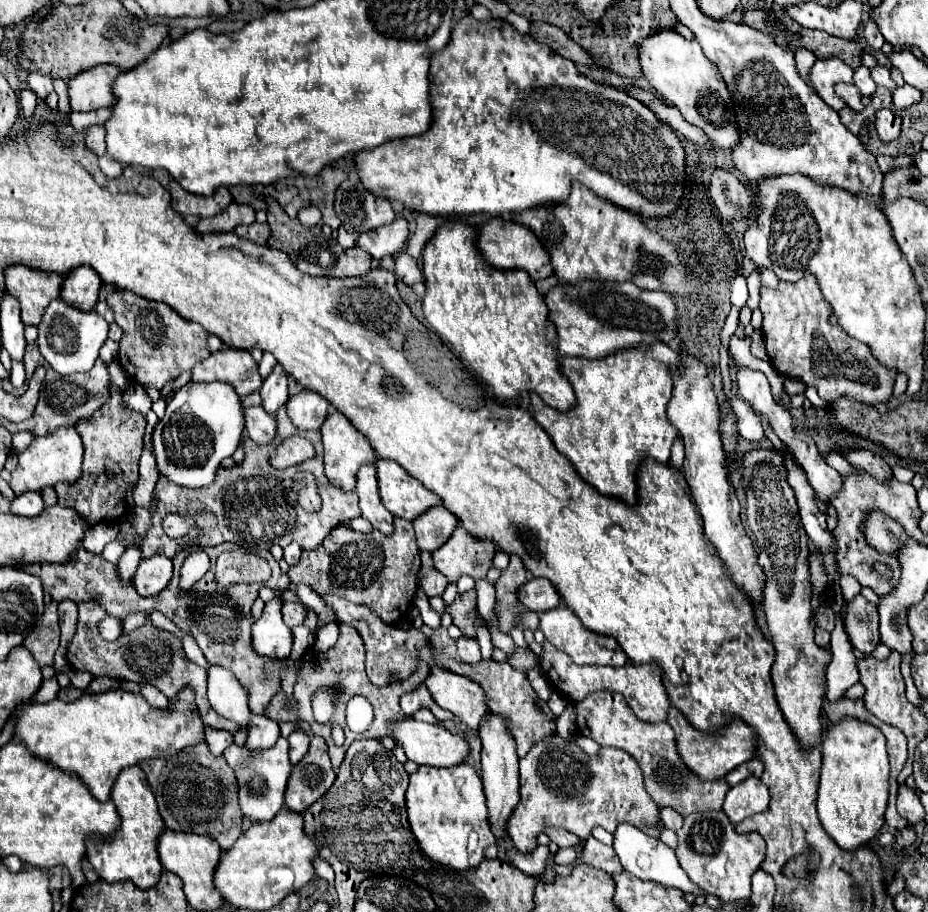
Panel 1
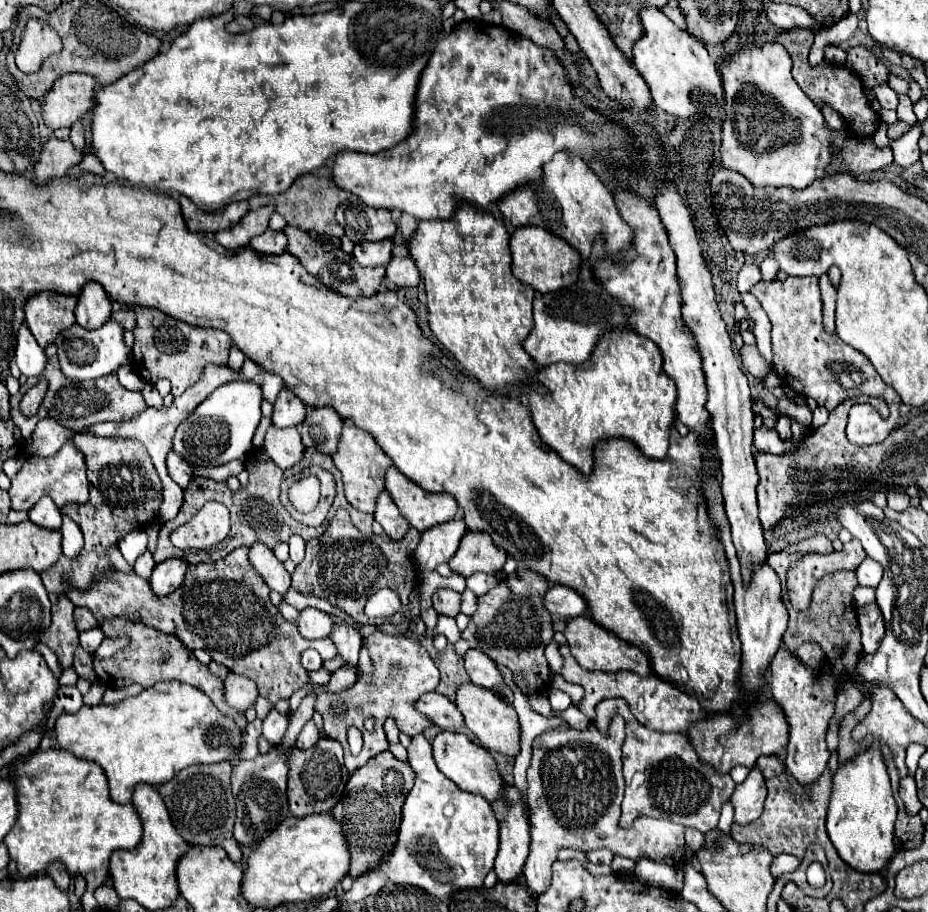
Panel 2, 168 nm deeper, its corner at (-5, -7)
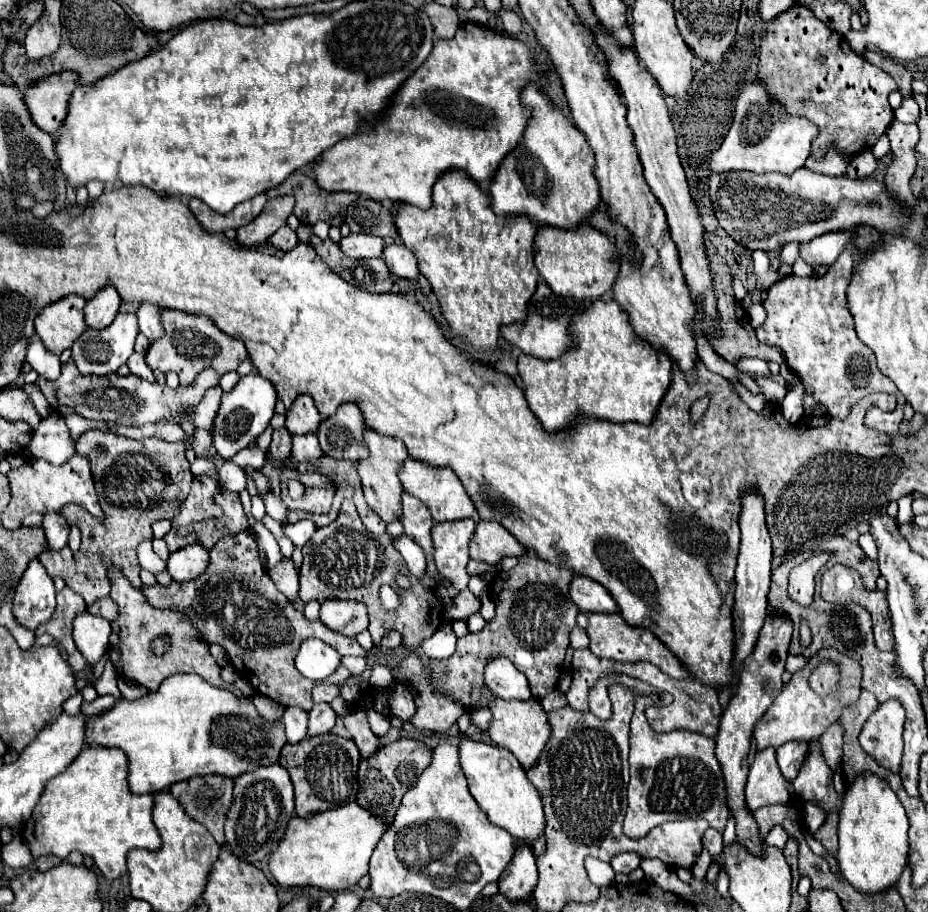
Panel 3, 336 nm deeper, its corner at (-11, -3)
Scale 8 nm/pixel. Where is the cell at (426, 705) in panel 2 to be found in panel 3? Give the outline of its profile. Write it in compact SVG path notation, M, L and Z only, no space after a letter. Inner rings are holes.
M480 707L480 709L472 711L472 713L470 713L470 717L472 717L472 725L476 725L476 727L478 727L478 729L482 729L482 731L488 731L490 721L492 721L492 711L490 711L490 709Z

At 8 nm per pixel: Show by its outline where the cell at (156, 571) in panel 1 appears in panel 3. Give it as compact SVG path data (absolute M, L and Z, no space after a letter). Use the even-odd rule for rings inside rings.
M192 543L170 555L168 573L176 581L190 581L206 571L208 561L210 561L208 549L202 543Z

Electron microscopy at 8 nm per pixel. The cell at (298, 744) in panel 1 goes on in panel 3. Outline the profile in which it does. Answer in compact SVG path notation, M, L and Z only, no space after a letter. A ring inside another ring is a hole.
M314 703L310 711L310 725L308 725L308 735L324 735L330 733L332 727L336 725L336 713L330 707L330 703Z

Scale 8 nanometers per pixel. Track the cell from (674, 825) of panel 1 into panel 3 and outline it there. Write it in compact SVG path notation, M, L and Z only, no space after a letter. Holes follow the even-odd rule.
M708 829L708 831L704 833L704 837L702 837L702 843L704 843L704 847L710 851L712 857L720 855L722 849L724 849L724 845L722 845L722 835L720 835L716 829Z

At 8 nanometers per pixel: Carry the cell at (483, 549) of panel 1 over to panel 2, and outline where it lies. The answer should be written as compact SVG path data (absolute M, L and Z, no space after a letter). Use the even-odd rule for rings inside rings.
M466 531L456 555L448 561L450 569L462 577L470 577L478 571L498 573L506 563L508 553L496 547L486 533Z

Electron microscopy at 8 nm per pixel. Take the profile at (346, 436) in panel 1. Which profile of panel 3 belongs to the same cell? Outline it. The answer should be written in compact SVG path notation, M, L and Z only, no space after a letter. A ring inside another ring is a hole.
M372 429L364 431L364 443L370 449L370 457L364 459L364 463L358 463L358 475L362 479L362 489L364 489L366 503L386 523L398 521L400 515L402 515L402 491L404 491L402 483L398 479L398 469L404 465L404 461L408 457L406 445L404 445L404 441L400 441L396 437L386 437L386 435L380 435L380 433L372 431Z

